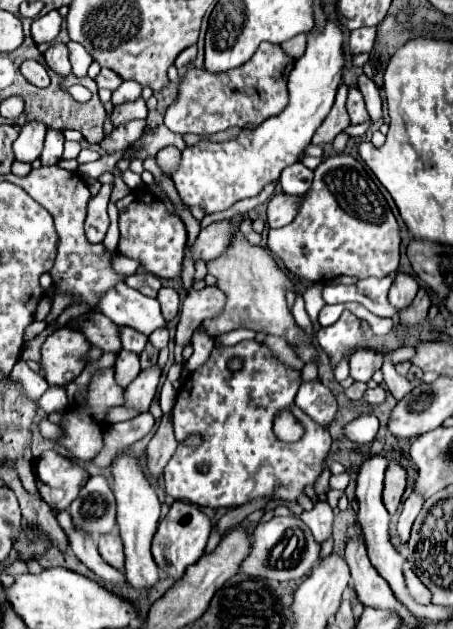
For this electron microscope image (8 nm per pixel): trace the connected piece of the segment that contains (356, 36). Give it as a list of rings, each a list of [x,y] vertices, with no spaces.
[[[363,27],[363,29],[357,29],[351,33],[349,37],[349,49],[353,55],[357,53],[365,53],[365,51],[371,51],[373,49],[373,43],[375,43],[375,27]]]

